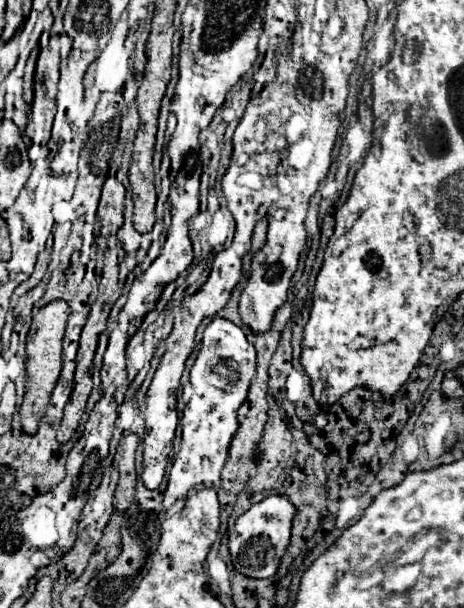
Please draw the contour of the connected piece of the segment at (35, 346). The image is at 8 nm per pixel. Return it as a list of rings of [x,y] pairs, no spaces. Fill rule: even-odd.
[[[61,299],[51,301],[37,311],[37,315],[33,317],[29,335],[27,335],[27,361],[25,361],[27,387],[25,387],[25,399],[21,403],[19,415],[21,415],[23,431],[29,435],[37,433],[37,425],[39,425],[41,417],[45,415],[53,387],[55,387],[59,373],[61,373],[61,343],[63,343],[67,319],[69,319],[69,305]]]

